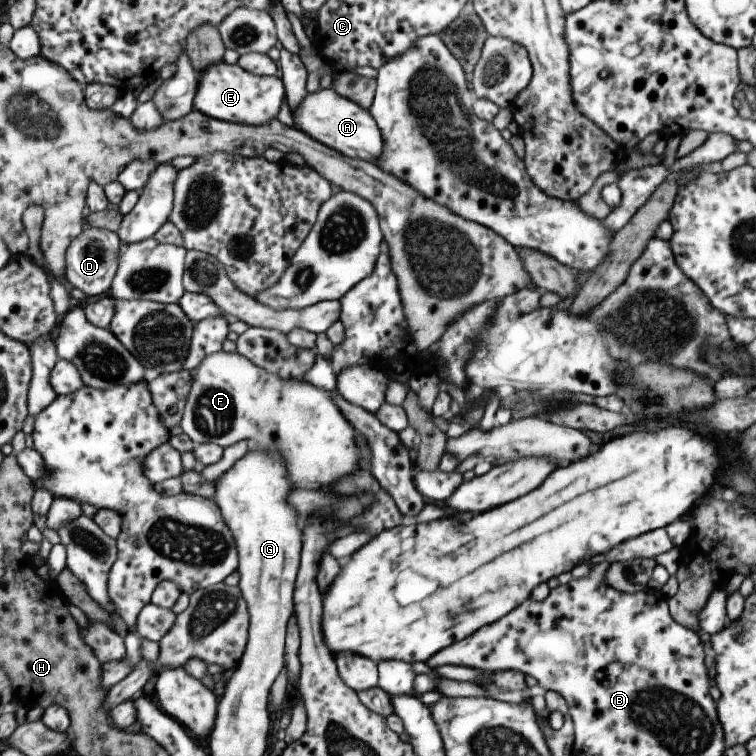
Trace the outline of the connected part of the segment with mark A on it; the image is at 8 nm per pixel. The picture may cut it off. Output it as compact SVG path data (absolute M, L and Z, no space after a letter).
M332 89L308 93L291 116L295 128L342 156L375 163L381 155L384 140L369 112L338 96Z

